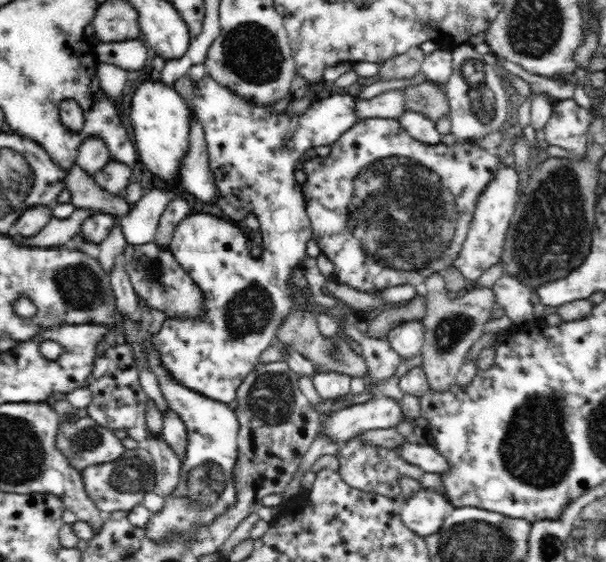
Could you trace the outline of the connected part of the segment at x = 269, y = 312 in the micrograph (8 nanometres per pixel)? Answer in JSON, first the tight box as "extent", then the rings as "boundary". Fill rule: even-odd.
{"extent":[149,75,358,403],"boundary":[[[207,75],[203,77],[203,79],[194,82],[193,99],[191,99],[191,101],[193,101],[193,115],[202,124],[202,129],[204,130],[204,138],[208,151],[208,162],[211,171],[215,175],[217,199],[214,200],[214,204],[219,206],[222,209],[223,215],[227,216],[227,219],[234,221],[234,224],[231,225],[231,223],[227,223],[227,219],[221,221],[221,219],[217,219],[217,216],[213,214],[194,211],[187,217],[184,217],[175,226],[167,247],[169,251],[173,253],[173,256],[175,256],[178,263],[181,264],[181,267],[189,273],[189,276],[191,276],[191,278],[195,280],[195,283],[197,283],[197,286],[202,289],[205,315],[203,315],[203,317],[195,317],[195,319],[185,317],[183,318],[183,321],[173,317],[166,318],[159,334],[149,337],[149,343],[153,344],[153,349],[157,352],[158,359],[161,359],[162,367],[166,369],[167,375],[169,375],[170,379],[173,379],[175,383],[183,384],[186,388],[201,393],[202,396],[209,397],[209,399],[228,403],[236,398],[237,389],[239,389],[239,386],[243,383],[243,379],[248,376],[248,373],[251,373],[251,371],[254,370],[253,367],[257,365],[257,359],[261,357],[261,353],[273,343],[273,339],[275,339],[275,329],[280,331],[281,325],[284,324],[285,319],[287,319],[288,315],[293,311],[293,299],[295,299],[295,297],[293,297],[293,293],[291,293],[291,289],[289,289],[289,275],[291,275],[291,271],[299,265],[299,261],[305,259],[307,241],[312,239],[312,227],[308,213],[306,212],[305,195],[303,194],[302,186],[295,181],[295,163],[301,159],[305,151],[309,151],[311,148],[321,147],[321,145],[333,145],[333,143],[341,137],[342,133],[352,129],[358,123],[357,115],[355,114],[356,99],[352,93],[349,95],[333,95],[319,98],[311,102],[303,115],[294,116],[290,115],[288,110],[283,113],[276,113],[271,104],[269,104],[269,107],[263,109],[262,107],[258,107],[258,105],[245,103],[245,100],[238,99],[238,97],[234,96],[233,92],[230,92],[229,89],[220,85],[217,81],[214,81]],[[249,213],[254,213],[260,222],[259,230],[262,235],[261,247],[263,248],[263,259],[257,257],[251,259],[251,255],[249,255],[249,238],[247,236],[243,237],[243,233],[235,227],[235,224],[243,225],[243,221]]]}

